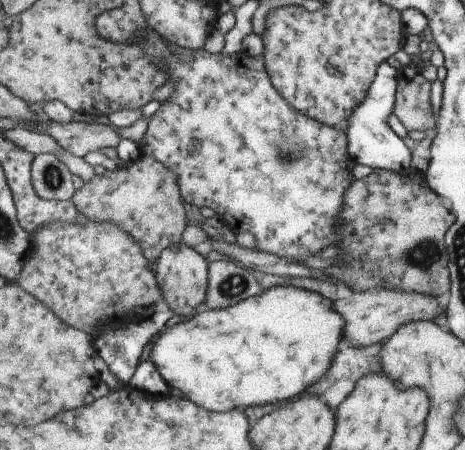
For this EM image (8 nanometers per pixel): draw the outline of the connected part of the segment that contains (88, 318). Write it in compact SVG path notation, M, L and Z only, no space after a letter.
M81 218L78 223L53 221L32 236L30 257L20 278L16 280L16 285L37 296L37 300L41 300L47 308L53 308L53 312L57 312L57 316L61 316L61 320L67 324L99 336L125 329L139 318L152 317L155 313L153 306L164 304L165 298L153 264L145 257L144 250L135 237L120 225L87 221L87 218Z

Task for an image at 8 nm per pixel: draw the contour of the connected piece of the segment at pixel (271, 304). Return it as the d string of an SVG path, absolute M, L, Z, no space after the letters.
M279 286L268 289L261 295L249 298L227 309L205 310L205 312L195 314L191 318L187 318L172 328L163 331L152 343L150 359L156 365L156 368L160 370L161 376L164 377L164 380L168 382L171 388L179 389L185 397L208 411L219 413L233 411L234 409L243 411L245 408L260 407L267 403L274 403L275 406L279 406L289 399L302 396L307 386L319 382L327 374L327 370L331 368L332 360L335 359L335 354L341 346L340 340L343 338L343 328L345 328L345 320L331 308L331 303L327 302L325 298L315 292L305 291L295 286Z

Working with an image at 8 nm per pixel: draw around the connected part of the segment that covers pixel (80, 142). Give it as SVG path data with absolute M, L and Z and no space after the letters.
M49 120L47 133L63 149L77 157L87 156L89 152L99 151L101 148L115 148L121 138L111 126L103 126L97 122L57 123Z

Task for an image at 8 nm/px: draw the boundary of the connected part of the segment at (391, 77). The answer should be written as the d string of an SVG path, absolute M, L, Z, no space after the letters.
M383 62L375 72L367 95L348 120L348 127L345 130L348 133L348 156L358 164L392 172L403 172L409 168L410 150L405 147L402 139L397 137L387 123L387 118L391 116L395 103L396 89L399 85L398 76L398 71Z

